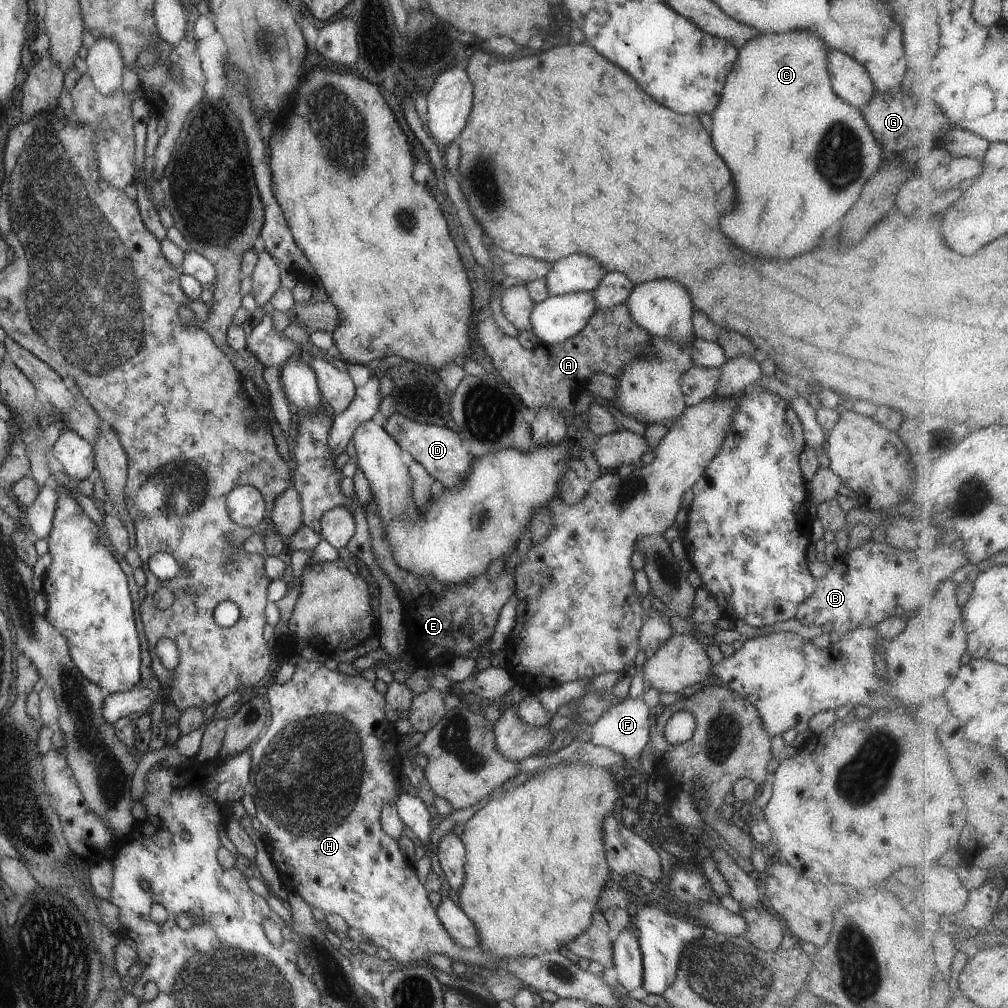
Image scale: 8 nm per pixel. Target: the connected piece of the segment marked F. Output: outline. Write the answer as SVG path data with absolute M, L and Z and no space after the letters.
M639 696L634 700L615 703L594 723L588 725L587 730L591 733L588 744L599 746L599 748L607 747L615 753L622 754L632 768L643 777L643 773L639 771L638 760L642 748L648 742L649 716L649 708Z

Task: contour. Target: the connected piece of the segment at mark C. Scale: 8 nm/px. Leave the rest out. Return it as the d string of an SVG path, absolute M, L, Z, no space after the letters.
M795 30L786 33L760 33L755 35L738 50L737 58L724 80L719 102L710 112L711 120L713 120L713 124L711 124L711 144L713 144L715 152L723 158L725 166L731 170L735 192L737 192L737 204L739 204L729 214L719 218L719 226L721 226L723 234L729 236L729 240L747 254L751 254L751 250L753 250L753 254L759 256L759 258L761 256L791 258L791 256L799 256L799 254L809 252L811 248L815 248L821 234L823 234L823 230L829 228L837 218L841 218L855 204L864 182L886 160L880 144L872 135L860 110L848 105L833 92L826 69L826 52L826 44L807 31Z

